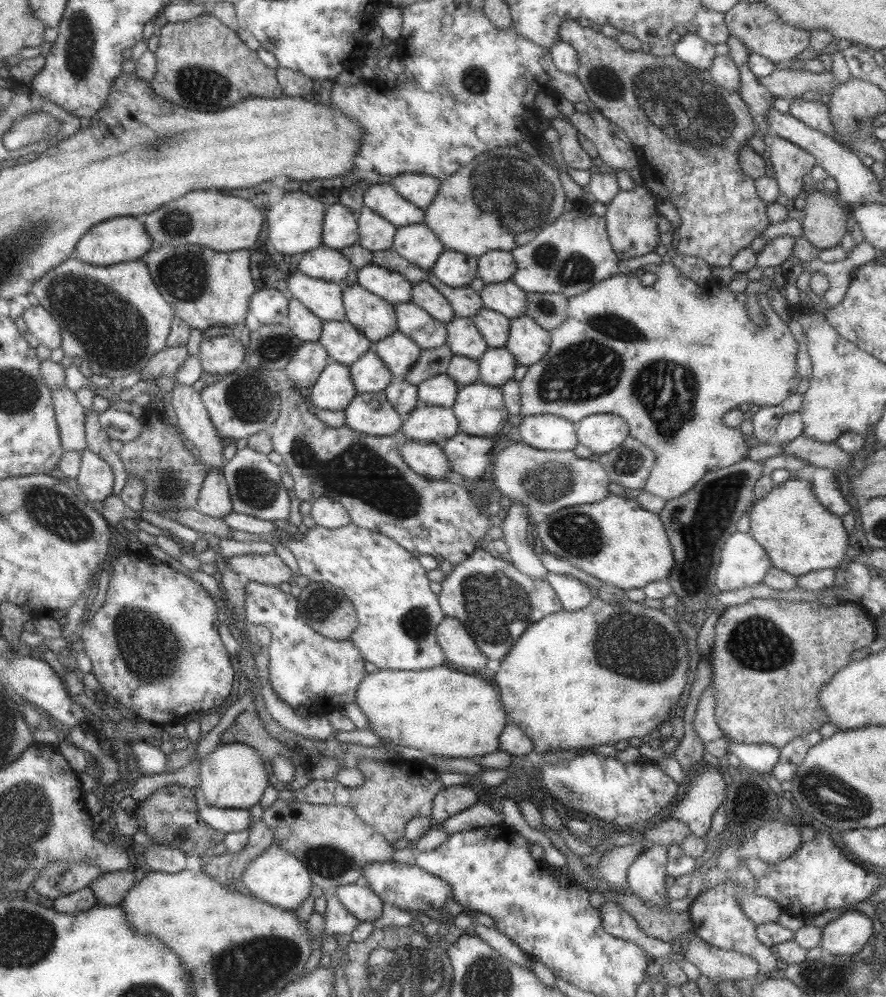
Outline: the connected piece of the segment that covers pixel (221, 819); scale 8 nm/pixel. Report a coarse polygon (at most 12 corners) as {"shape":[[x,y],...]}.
{"shape":[[194,789],[197,814],[216,831],[251,826],[248,810],[217,808]]}

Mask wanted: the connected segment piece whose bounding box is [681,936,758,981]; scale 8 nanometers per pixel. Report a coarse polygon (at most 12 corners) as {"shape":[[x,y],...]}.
{"shape":[[697,936],[681,953],[710,980],[751,978],[758,964]]}

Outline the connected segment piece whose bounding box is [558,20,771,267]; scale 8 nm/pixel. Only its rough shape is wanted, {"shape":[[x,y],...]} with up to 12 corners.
{"shape":[[561,23],[679,254],[728,266],[771,224],[737,91]]}

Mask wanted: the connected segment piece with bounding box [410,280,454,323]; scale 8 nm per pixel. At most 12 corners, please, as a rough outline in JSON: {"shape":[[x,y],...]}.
{"shape":[[426,280],[412,285],[410,302],[439,322],[454,317]]}

